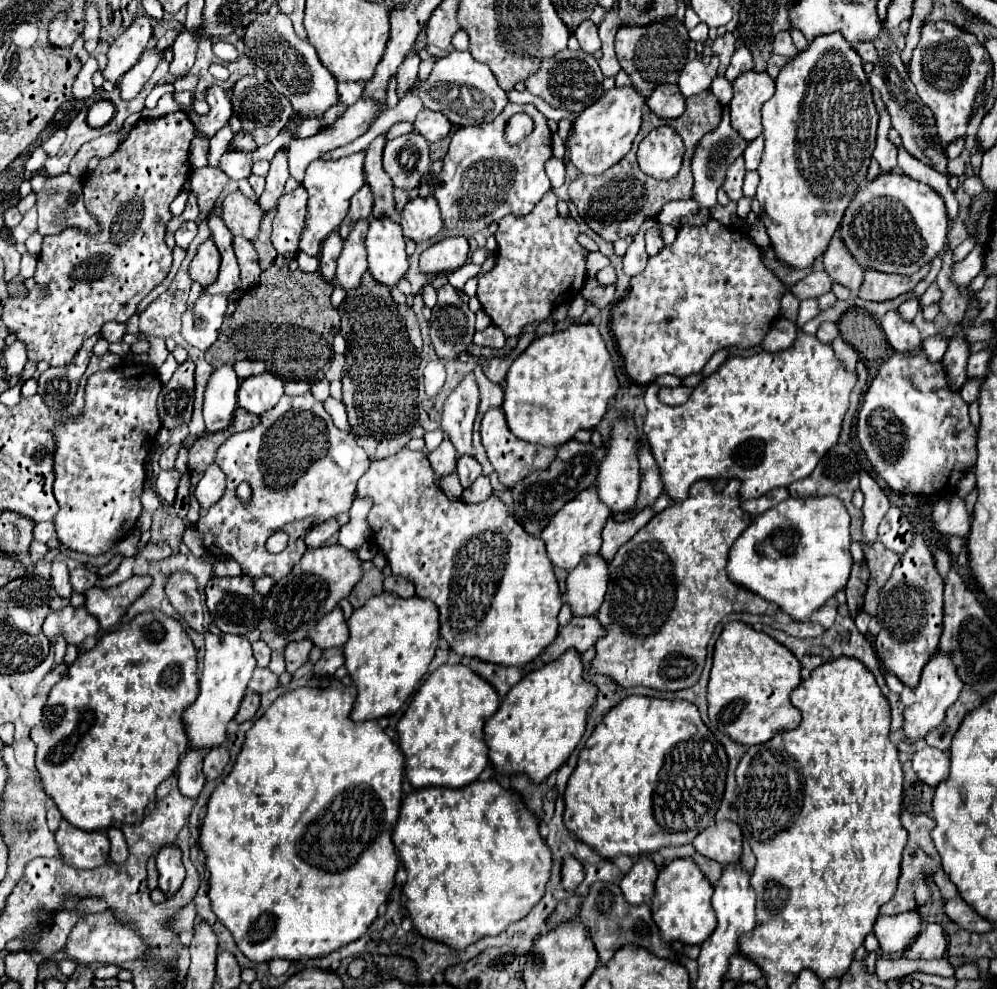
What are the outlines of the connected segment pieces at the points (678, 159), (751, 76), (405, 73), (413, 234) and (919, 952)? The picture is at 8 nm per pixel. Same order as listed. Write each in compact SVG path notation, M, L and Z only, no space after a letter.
M659 126L641 140L637 162L639 168L649 176L673 178L681 170L683 154L685 144L681 136L669 126Z
M745 72L733 82L735 96L729 104L731 108L731 124L733 130L745 140L755 140L763 128L761 128L761 106L765 100L769 100L775 92L775 84L769 78L767 72Z
M411 50L405 58L405 62L401 64L401 70L397 72L395 80L397 80L397 96L399 100L409 92L409 88L413 86L413 82L417 80L417 68L419 68L419 56L415 50Z
M417 196L415 200L407 202L401 212L401 226L403 236L413 242L423 242L437 236L437 232L443 228L437 200L433 196Z
M929 924L919 938L903 952L903 958L909 960L933 960L943 958L947 952L947 938L939 924Z

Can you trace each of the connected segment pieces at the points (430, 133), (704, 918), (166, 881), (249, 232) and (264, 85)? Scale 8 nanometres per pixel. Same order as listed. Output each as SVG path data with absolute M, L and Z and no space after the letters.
M423 108L419 114L417 114L417 120L415 120L415 130L429 142L439 142L443 140L449 130L451 130L451 122L441 114L441 112L433 112L433 110L427 110Z
M673 860L669 862L661 872L655 882L655 894L653 894L653 920L659 928L661 940L663 942L673 942L679 940L683 944L701 944L709 934L713 932L715 926L715 912L711 908L711 896L713 896L713 886L709 880L693 866L689 860Z
M173 844L165 846L165 850L157 854L155 862L159 870L159 890L165 894L165 898L173 898L185 880L185 868L179 848L175 848Z
M239 190L225 196L221 218L233 236L243 236L247 240L255 240L259 236L261 210L255 202L245 198Z
M245 76L233 86L231 104L233 104L233 114L243 124L243 130L247 130L257 144L271 142L289 122L289 114L293 110L291 102L283 94L279 94L267 80L257 80L255 76Z

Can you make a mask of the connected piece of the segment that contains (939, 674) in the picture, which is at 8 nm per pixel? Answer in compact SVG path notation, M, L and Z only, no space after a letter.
M935 650L933 656L929 658L929 662L927 662L925 668L923 668L919 686L915 688L917 700L915 700L913 706L909 706L909 708L905 710L905 724L903 724L905 736L911 738L913 742L923 740L929 730L937 728L937 726L943 722L945 710L957 700L961 688L963 688L963 682L961 682L961 678L957 676L957 666L953 664L953 658L949 658L949 652Z

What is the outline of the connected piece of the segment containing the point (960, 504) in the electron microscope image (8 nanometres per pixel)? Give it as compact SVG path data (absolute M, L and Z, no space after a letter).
M947 496L935 504L933 510L933 530L941 534L957 534L961 538L969 536L973 516L969 514L963 498Z

